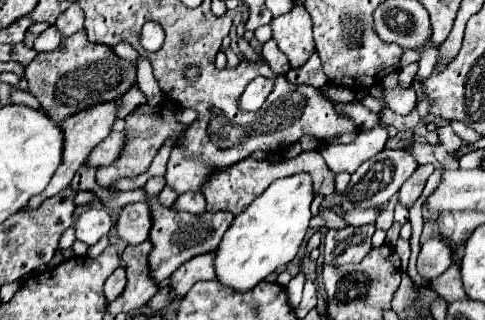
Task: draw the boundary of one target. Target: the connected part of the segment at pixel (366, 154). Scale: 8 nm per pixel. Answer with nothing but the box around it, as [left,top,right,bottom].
[320,127,388,173]

